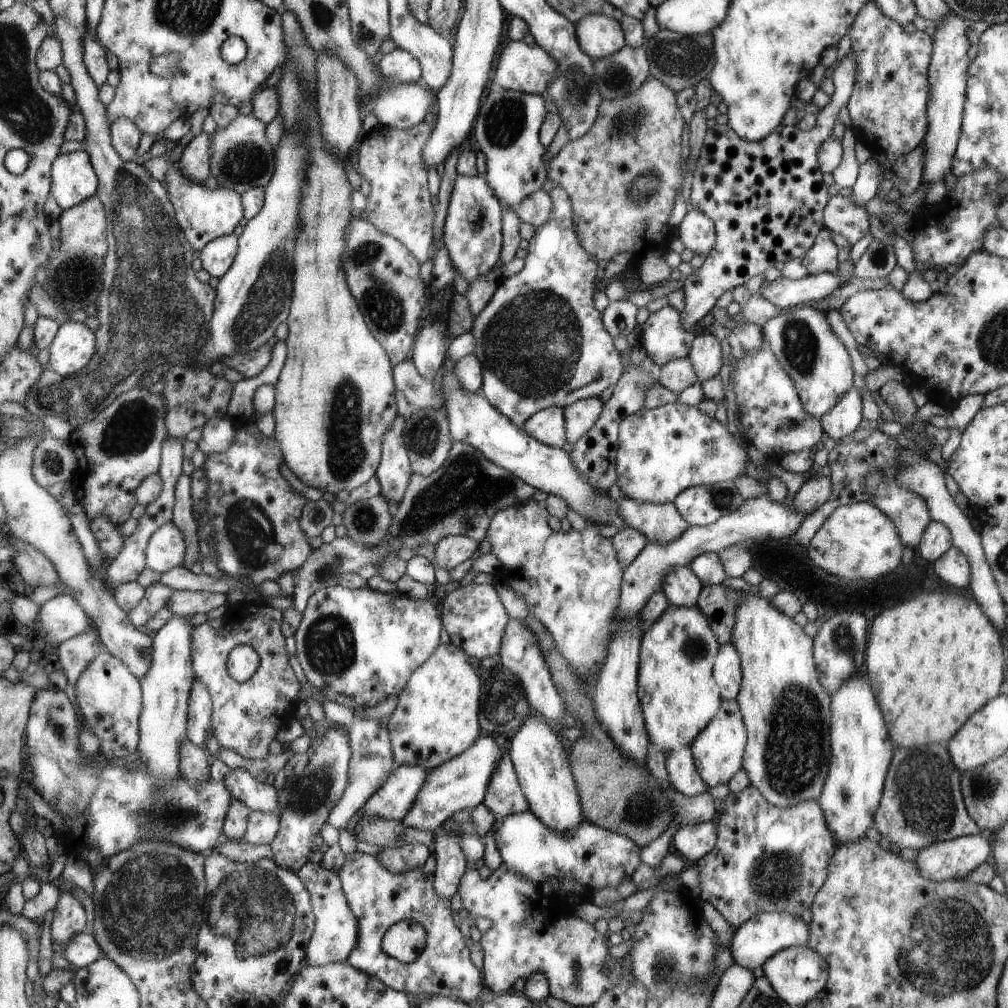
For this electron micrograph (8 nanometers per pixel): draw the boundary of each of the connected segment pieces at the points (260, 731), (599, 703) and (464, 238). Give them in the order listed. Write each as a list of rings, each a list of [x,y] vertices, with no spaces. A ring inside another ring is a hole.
[[[257,600],[232,605],[223,618],[207,619],[193,628],[193,670],[196,679],[206,684],[213,706],[209,728],[222,748],[244,758],[264,758],[278,730],[296,718],[300,682],[288,662],[280,620],[282,610]],[[244,645],[258,653],[260,662],[256,672],[242,682],[229,675],[228,658],[233,648]]]
[[[764,493],[758,497],[748,498],[744,500],[741,507],[737,511],[730,512],[729,515],[721,516],[720,519],[714,521],[708,526],[692,526],[688,528],[672,542],[668,544],[656,544],[656,542],[648,541],[648,544],[642,548],[642,552],[634,558],[634,562],[629,564],[628,568],[624,569],[624,579],[621,586],[621,600],[618,603],[616,611],[616,630],[613,630],[613,635],[610,637],[609,654],[606,657],[605,663],[602,665],[596,690],[592,692],[593,707],[596,709],[599,722],[605,727],[606,732],[613,737],[614,744],[622,749],[622,754],[626,758],[630,758],[634,764],[647,767],[649,760],[649,733],[645,725],[644,710],[641,708],[641,697],[638,692],[638,673],[640,671],[639,654],[641,646],[641,638],[643,637],[644,628],[642,628],[642,618],[640,612],[642,608],[649,602],[654,595],[654,592],[662,588],[666,576],[673,568],[689,566],[697,556],[707,552],[720,552],[723,548],[734,545],[735,543],[745,543],[752,545],[755,542],[762,544],[766,540],[786,540],[800,530],[802,524],[805,523],[806,514],[798,512],[796,505],[785,505],[783,502],[777,502],[770,498],[768,493]]]
[[[456,176],[447,208],[442,241],[449,250],[450,260],[468,283],[492,271],[502,248],[502,206],[492,186],[478,176]]]

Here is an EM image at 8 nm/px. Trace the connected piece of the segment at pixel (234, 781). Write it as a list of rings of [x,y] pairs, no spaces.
[[[244,768],[231,770],[221,780],[233,792],[233,797],[250,808],[251,812],[270,812],[279,816],[278,794],[274,785],[260,782]]]

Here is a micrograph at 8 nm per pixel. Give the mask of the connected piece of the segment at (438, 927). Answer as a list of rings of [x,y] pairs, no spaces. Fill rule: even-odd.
[[[359,851],[348,853],[337,873],[341,877],[349,907],[360,921],[357,946],[346,959],[346,964],[377,977],[378,980],[382,980],[382,984],[406,992],[413,998],[420,994],[448,996],[472,1004],[480,996],[485,981],[482,980],[482,972],[472,964],[468,943],[464,942],[450,912],[451,900],[442,898],[437,892],[433,874],[425,874],[423,866],[418,866],[410,872],[392,874],[374,855]],[[404,919],[414,919],[426,930],[424,950],[414,962],[408,964],[388,956],[381,947],[386,930]]]

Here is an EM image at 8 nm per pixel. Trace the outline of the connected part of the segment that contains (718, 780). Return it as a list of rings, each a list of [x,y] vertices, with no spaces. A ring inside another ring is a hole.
[[[724,698],[718,712],[710,720],[709,726],[690,745],[698,774],[709,788],[727,784],[732,776],[742,769],[747,742],[748,729],[745,727],[744,717],[737,699],[726,700]]]

